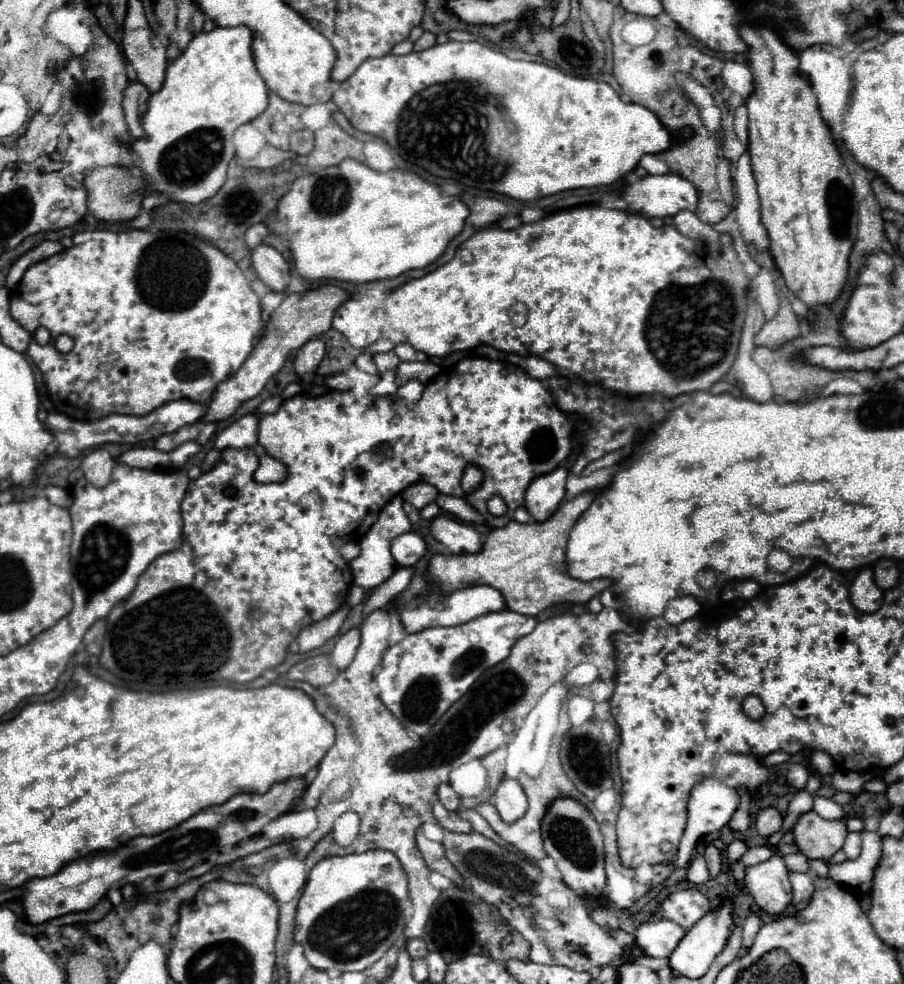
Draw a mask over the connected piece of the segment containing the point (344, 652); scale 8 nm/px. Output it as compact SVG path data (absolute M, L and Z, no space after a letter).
M353 628L353 630L349 630L345 636L341 636L337 640L337 644L335 644L333 652L331 652L331 666L337 668L339 672L345 670L351 664L357 646L359 646L359 630Z

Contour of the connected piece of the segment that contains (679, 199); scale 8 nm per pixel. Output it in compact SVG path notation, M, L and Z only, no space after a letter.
M677 174L645 176L629 184L623 192L623 200L631 212L645 218L667 218L681 210L695 212L699 194L691 182Z

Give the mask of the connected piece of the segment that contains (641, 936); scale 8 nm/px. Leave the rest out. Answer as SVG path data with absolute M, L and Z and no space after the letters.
M651 920L641 924L633 936L635 946L641 948L645 956L667 958L685 936L685 930L671 920Z

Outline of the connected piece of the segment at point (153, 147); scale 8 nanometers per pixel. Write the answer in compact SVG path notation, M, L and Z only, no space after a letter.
M237 26L237 28L215 28L215 30L211 30L211 32L201 32L201 34L197 34L197 36L191 40L189 48L167 66L167 72L165 72L165 80L163 80L161 90L159 90L159 92L153 92L153 94L149 96L149 100L147 100L147 112L141 116L141 126L143 126L145 138L133 140L133 142L129 144L129 150L131 150L131 152L137 156L137 160L139 160L139 166L137 166L137 168L139 168L141 174L143 174L143 184L145 184L145 186L143 186L143 190L139 190L139 194L153 194L153 192L157 192L157 194L161 194L161 196L165 196L167 200L177 202L177 204L201 204L201 202L213 198L213 196L219 192L219 188L221 188L223 182L225 182L225 176L229 174L229 166L231 166L231 164L241 166L237 160L255 160L265 148L273 148L273 150L279 150L279 164L277 164L277 166L271 166L271 168L255 168L255 170L275 170L275 168L282 166L285 161L294 161L298 156L301 156L301 154L291 152L289 148L287 148L287 150L275 148L275 146L267 140L267 136L253 124L253 120L269 106L269 94L271 94L271 90L265 86L263 78L259 76L259 72L257 72L257 68L255 68L253 54L251 54L251 42L253 42L251 30L245 28L245 26Z

